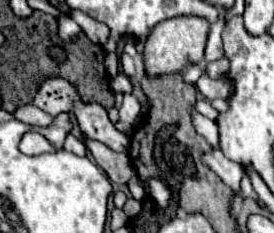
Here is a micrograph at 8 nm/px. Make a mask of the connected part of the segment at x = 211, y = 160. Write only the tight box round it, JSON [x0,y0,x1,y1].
[203,149,243,195]

